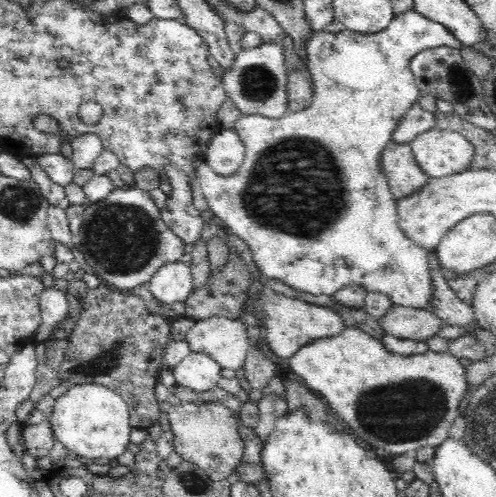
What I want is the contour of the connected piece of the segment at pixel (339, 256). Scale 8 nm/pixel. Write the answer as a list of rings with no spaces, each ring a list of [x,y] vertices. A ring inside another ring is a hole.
[[[414,9],[395,15],[394,20],[386,30],[378,33],[354,33],[350,30],[342,30],[338,33],[314,31],[312,38],[307,44],[306,62],[313,80],[313,101],[309,107],[298,112],[287,112],[282,118],[268,118],[259,114],[246,114],[235,122],[233,129],[240,135],[245,148],[243,164],[235,174],[230,176],[216,175],[206,159],[194,160],[196,180],[200,183],[203,195],[207,200],[209,209],[213,211],[215,218],[236,236],[240,237],[248,245],[252,253],[254,265],[260,271],[260,278],[268,281],[280,281],[290,286],[294,291],[308,292],[314,296],[326,294],[330,297],[346,284],[356,283],[364,286],[367,292],[381,292],[387,294],[393,304],[409,306],[410,308],[422,308],[430,311],[430,298],[432,298],[432,281],[430,281],[430,265],[428,265],[428,252],[425,248],[418,246],[413,240],[406,236],[401,229],[397,215],[397,198],[392,194],[389,180],[382,171],[381,156],[389,142],[394,140],[395,130],[403,116],[417,102],[419,87],[415,83],[415,76],[409,67],[410,58],[418,54],[424,48],[436,46],[451,46],[462,48],[460,43],[446,27],[438,22],[433,22],[423,14]]]

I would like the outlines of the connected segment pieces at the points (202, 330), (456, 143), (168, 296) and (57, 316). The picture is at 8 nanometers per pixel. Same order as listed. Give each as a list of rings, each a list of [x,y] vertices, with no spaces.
[[[218,314],[196,319],[187,332],[186,341],[192,351],[209,354],[222,369],[232,371],[245,366],[246,356],[252,347],[244,322]]]
[[[438,127],[419,134],[409,145],[422,171],[434,178],[466,171],[475,153],[468,138]]]
[[[178,261],[160,267],[148,283],[149,290],[160,302],[185,302],[194,290],[191,267]]]
[[[45,288],[40,295],[41,325],[38,334],[35,333],[33,342],[41,343],[52,336],[52,332],[58,328],[58,324],[68,314],[68,298],[66,292],[58,288]]]

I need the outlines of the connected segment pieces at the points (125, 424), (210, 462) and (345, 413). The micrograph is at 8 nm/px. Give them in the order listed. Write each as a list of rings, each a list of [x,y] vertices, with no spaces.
[[[100,384],[70,385],[68,392],[56,400],[54,412],[48,417],[55,441],[61,442],[72,456],[115,460],[130,444],[130,414],[126,402],[113,390]]]
[[[192,402],[181,403],[179,406],[171,406],[167,412],[169,425],[174,433],[174,451],[184,460],[197,464],[214,481],[227,479],[235,472],[238,462],[242,458],[243,441],[239,436],[238,420],[232,415],[226,406],[216,403],[196,405]]]
[[[347,326],[340,334],[330,338],[318,339],[312,341],[310,344],[303,346],[294,356],[289,358],[290,370],[298,377],[306,381],[306,385],[315,391],[319,396],[324,397],[336,413],[346,424],[349,424],[356,432],[356,438],[369,447],[371,450],[384,449],[390,455],[401,455],[410,450],[418,450],[424,446],[432,446],[434,448],[442,445],[449,438],[450,426],[463,413],[463,405],[466,402],[467,396],[467,383],[465,378],[465,368],[458,361],[458,357],[450,354],[449,352],[439,353],[438,351],[427,350],[424,354],[398,354],[392,352],[385,347],[385,344],[380,338],[374,338],[370,333],[360,330],[356,326]]]

